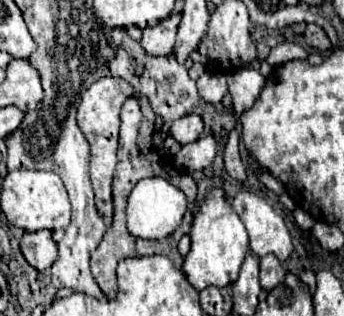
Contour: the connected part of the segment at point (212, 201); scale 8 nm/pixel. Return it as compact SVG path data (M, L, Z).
M221 186L209 188L205 200L199 204L199 210L193 218L189 236L191 236L191 250L183 260L183 272L189 284L199 292L205 290L207 286L223 288L233 284L239 276L243 258L249 252L249 236L241 218L227 202L225 190Z

